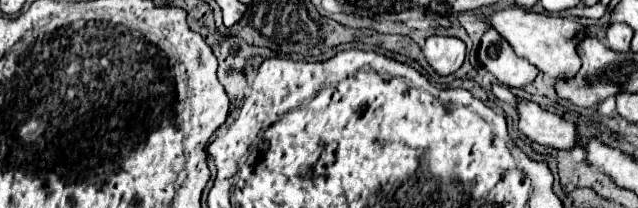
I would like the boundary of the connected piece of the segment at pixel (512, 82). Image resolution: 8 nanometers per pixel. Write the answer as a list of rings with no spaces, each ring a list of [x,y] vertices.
[[[488,28],[482,36],[478,60],[482,68],[494,74],[500,84],[510,88],[524,88],[538,74],[538,68],[534,68],[534,64],[528,60],[516,56],[510,44],[506,44],[506,40],[502,40],[502,36],[498,36],[498,32],[492,28]]]

